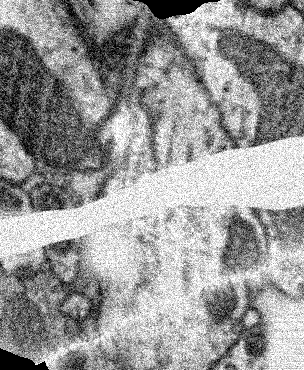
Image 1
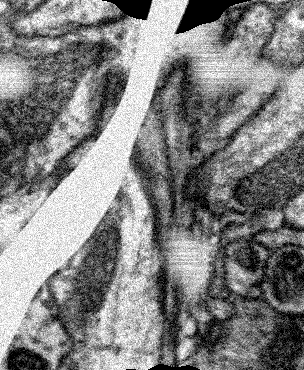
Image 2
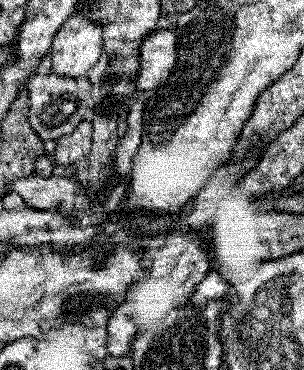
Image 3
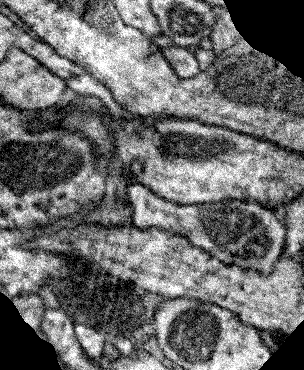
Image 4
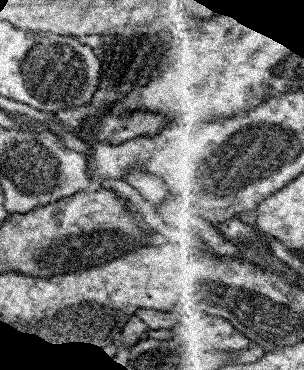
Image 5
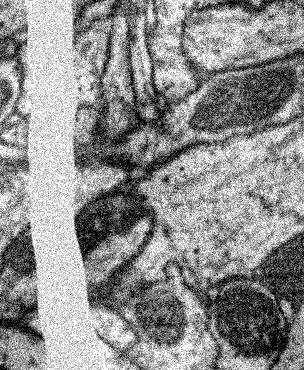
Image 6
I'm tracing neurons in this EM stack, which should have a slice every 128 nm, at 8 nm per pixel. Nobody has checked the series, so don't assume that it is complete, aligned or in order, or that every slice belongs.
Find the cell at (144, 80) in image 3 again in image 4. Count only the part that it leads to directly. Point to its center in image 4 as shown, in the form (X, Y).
(24, 82)

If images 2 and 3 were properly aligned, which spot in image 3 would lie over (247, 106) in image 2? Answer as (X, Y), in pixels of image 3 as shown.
(247, 130)

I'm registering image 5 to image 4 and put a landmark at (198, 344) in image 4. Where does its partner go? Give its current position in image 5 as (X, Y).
(42, 59)

